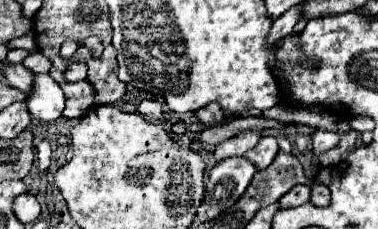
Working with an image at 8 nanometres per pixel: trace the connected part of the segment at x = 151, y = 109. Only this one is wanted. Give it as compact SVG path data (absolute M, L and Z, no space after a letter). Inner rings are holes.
M143 99L139 103L139 113L145 115L147 119L151 119L151 121L159 121L161 113L163 113L161 101L157 101L157 99Z

